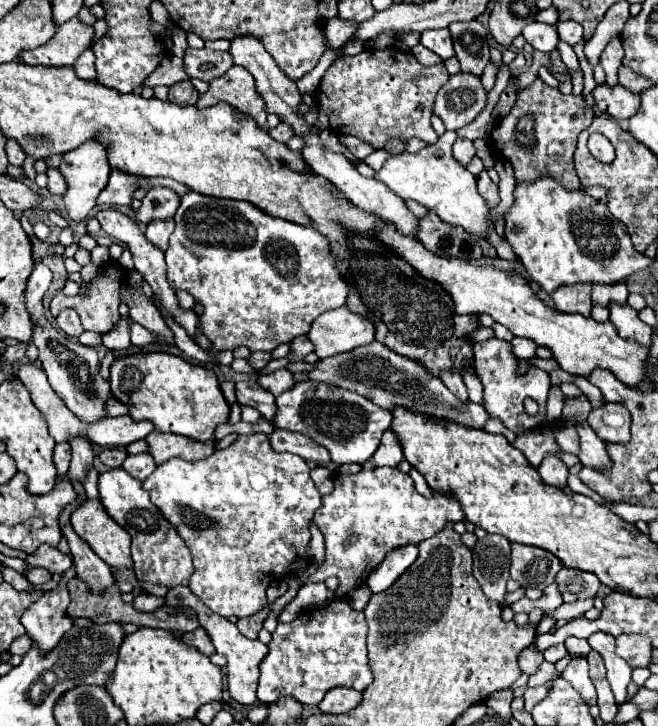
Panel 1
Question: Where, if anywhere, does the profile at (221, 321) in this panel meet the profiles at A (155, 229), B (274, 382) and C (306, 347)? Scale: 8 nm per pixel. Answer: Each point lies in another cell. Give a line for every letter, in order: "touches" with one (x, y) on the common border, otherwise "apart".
A: touches (171, 234)
B: apart
C: touches (298, 336)

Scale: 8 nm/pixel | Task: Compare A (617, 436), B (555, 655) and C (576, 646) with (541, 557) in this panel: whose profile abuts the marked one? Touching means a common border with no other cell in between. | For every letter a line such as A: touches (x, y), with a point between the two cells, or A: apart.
A: apart
B: apart
C: apart

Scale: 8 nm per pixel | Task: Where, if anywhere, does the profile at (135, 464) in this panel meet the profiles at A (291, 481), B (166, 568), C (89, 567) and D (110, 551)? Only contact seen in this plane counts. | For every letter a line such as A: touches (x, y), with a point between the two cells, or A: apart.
A: touches (149, 474)
B: touches (130, 475)
C: apart
D: apart

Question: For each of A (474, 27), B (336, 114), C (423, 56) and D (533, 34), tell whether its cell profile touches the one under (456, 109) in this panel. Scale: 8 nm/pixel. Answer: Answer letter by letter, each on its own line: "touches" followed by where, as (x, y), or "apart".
A: touches (471, 73)
B: touches (437, 93)
C: apart
D: apart

